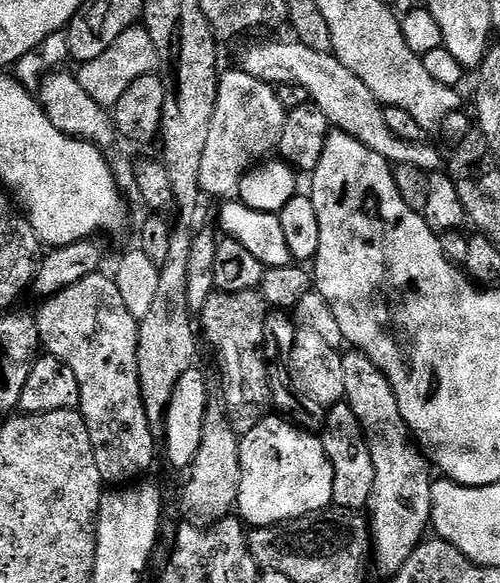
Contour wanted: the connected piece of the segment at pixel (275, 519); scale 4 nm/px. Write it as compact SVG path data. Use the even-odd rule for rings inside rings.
M270 414L238 445L240 486L236 512L251 529L271 528L289 520L317 517L331 507L334 491L332 466L317 435L303 430L281 415Z

